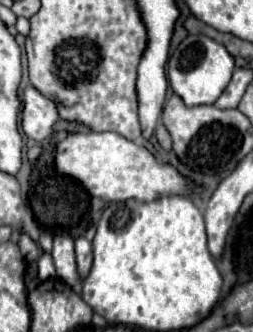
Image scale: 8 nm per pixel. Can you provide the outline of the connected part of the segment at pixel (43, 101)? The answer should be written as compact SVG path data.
M27 86L21 96L23 112L21 112L21 130L41 142L53 132L53 124L59 120L57 104L43 96L39 90L33 90L33 86Z

